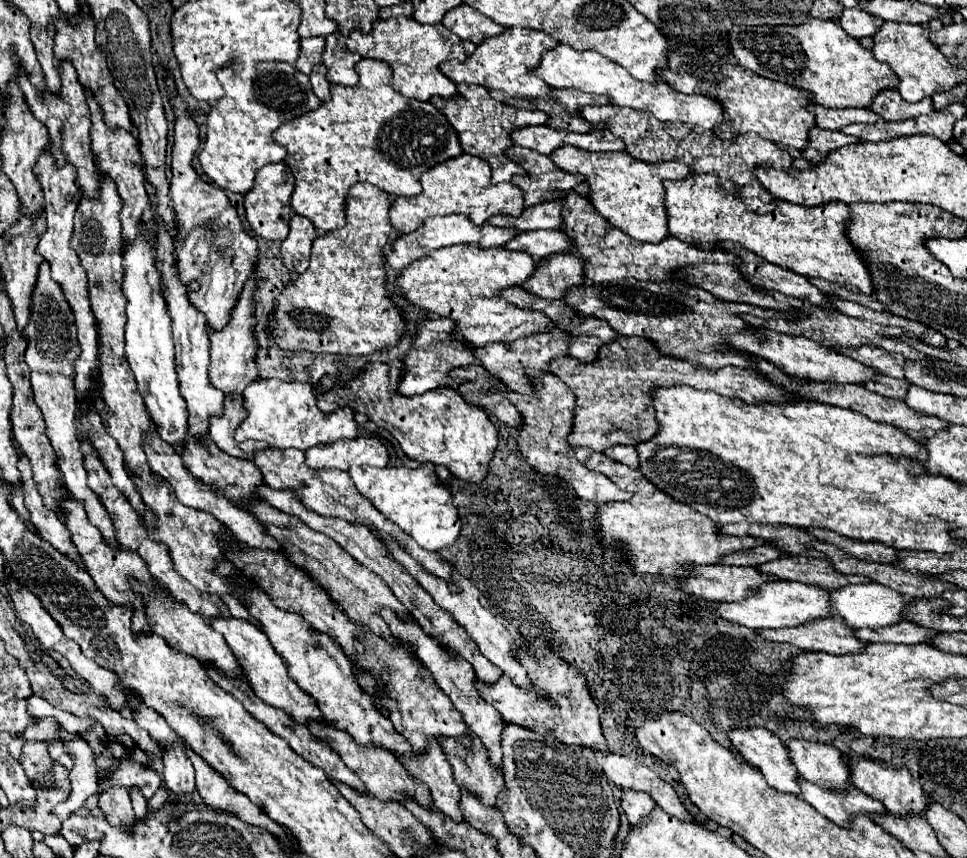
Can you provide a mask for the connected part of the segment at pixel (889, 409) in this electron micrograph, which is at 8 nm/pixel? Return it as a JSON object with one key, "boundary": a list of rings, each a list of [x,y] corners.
{"boundary":[[[757,360],[757,370],[763,372],[765,376],[769,376],[773,382],[795,390],[799,396],[815,400],[815,402],[825,402],[825,404],[833,404],[839,408],[851,408],[855,412],[865,414],[867,418],[875,420],[875,422],[885,422],[891,426],[897,426],[901,430],[925,430],[931,428],[935,432],[941,432],[943,428],[949,428],[951,424],[947,424],[947,420],[935,420],[935,416],[919,416],[919,412],[911,412],[911,408],[907,408],[907,404],[903,404],[903,400],[893,400],[893,398],[883,398],[875,392],[867,392],[867,388],[859,386],[859,384],[837,384],[837,382],[811,382],[811,380],[799,380],[793,376],[783,374],[779,368],[775,368],[773,364],[765,362],[765,360]]]}

